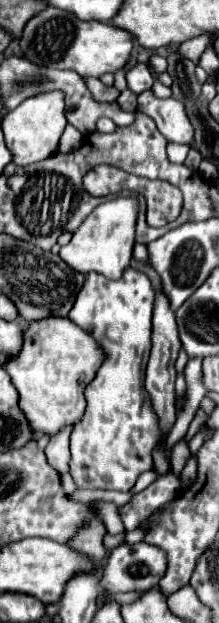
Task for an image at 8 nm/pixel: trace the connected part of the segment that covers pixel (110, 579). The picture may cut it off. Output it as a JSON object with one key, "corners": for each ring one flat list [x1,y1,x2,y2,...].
{"corners":[[146,542,138,544,122,544,110,552,104,564,104,574,100,578,100,586,108,594,118,592,146,592,154,588,166,572,166,554,160,548,154,548]]}

